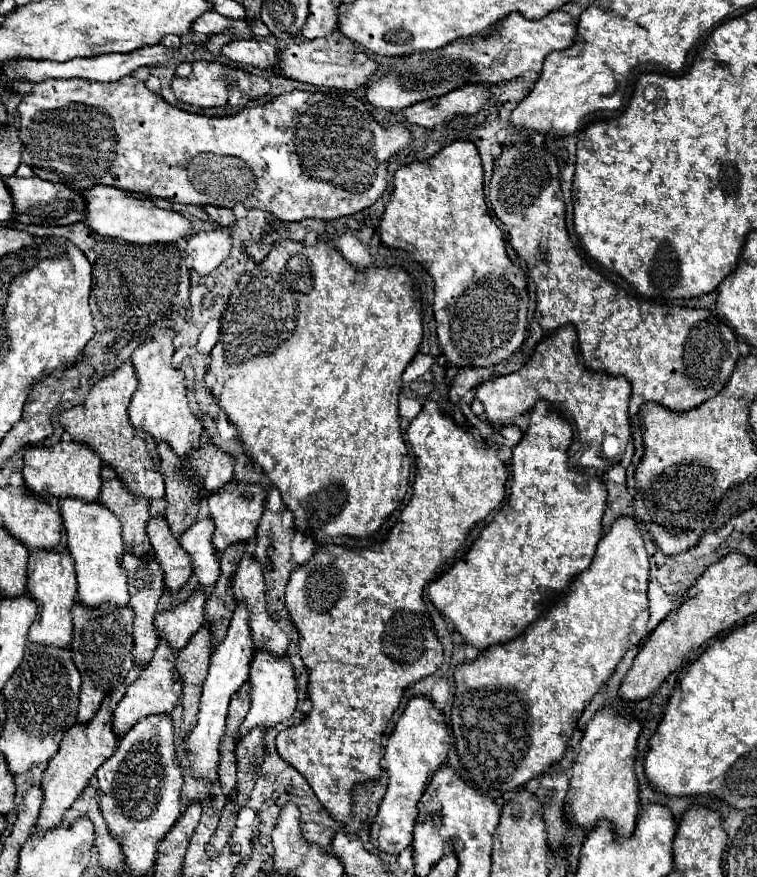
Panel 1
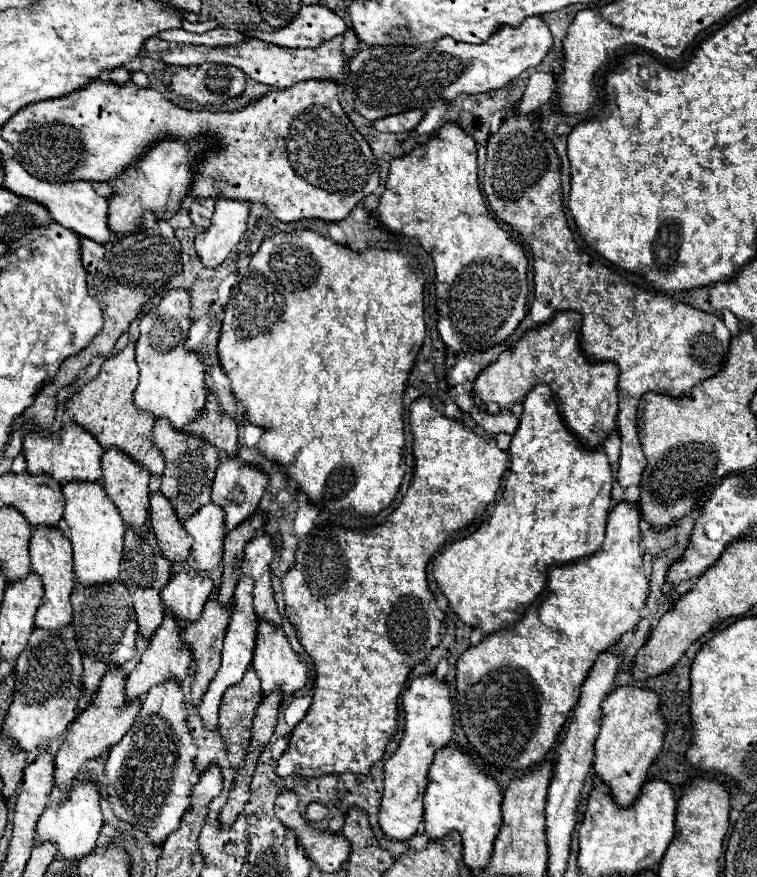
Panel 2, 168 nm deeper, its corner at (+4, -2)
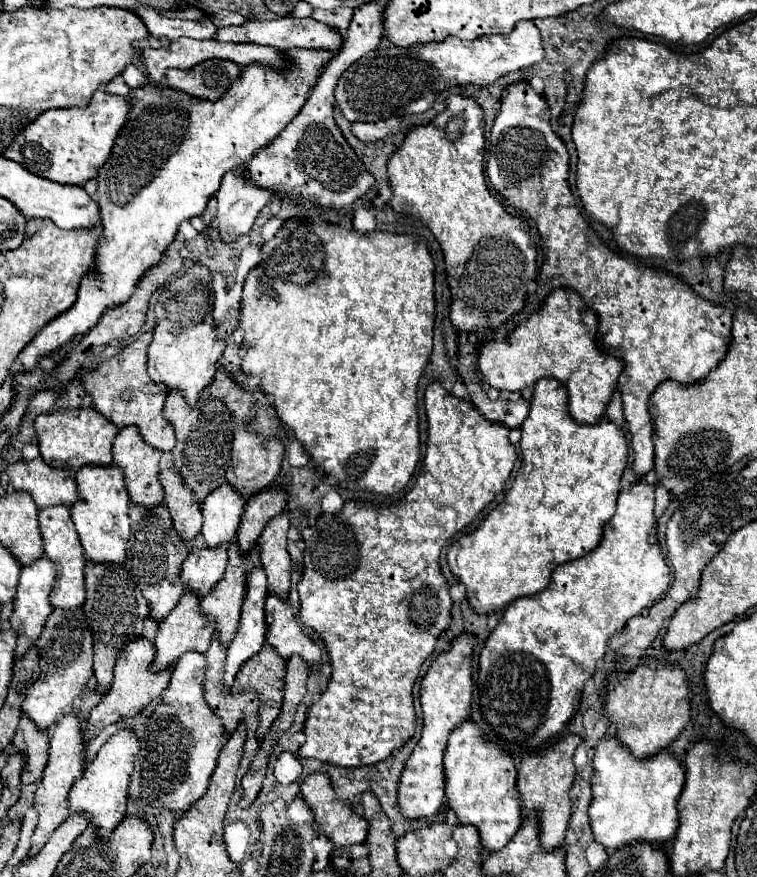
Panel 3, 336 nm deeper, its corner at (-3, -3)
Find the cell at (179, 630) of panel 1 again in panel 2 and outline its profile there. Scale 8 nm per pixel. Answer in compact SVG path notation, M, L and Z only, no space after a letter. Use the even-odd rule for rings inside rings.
M182 568L176 572L166 588L160 592L166 610L174 612L180 622L196 620L214 592L214 582L194 568Z

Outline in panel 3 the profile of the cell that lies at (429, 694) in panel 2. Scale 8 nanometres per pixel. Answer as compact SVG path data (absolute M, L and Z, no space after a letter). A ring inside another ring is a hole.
M461 635L453 641L451 649L441 653L433 665L429 667L427 675L421 681L421 709L423 709L423 731L417 747L409 755L401 781L397 787L397 801L403 817L407 819L423 819L435 815L443 801L445 801L445 773L443 773L443 751L447 745L449 733L463 721L469 719L471 707L471 689L473 689L473 669L471 669L471 655L473 655L475 639L471 635Z

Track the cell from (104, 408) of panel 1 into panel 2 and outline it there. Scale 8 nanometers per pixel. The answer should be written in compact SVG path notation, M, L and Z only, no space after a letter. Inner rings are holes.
M130 342L124 350L120 350L116 356L108 358L100 374L90 380L86 386L82 386L68 402L66 410L72 416L74 422L90 430L96 440L102 444L102 448L118 448L126 452L132 460L146 466L152 474L162 474L164 470L164 456L156 448L152 440L152 426L154 416L148 412L140 412L134 406L134 390L138 386L138 366L134 360L134 342Z

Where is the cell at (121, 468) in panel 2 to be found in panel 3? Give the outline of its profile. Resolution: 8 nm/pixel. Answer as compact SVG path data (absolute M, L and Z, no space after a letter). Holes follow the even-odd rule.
M135 427L121 429L113 441L113 465L123 469L123 473L125 473L125 487L129 491L131 503L141 505L149 511L159 507L163 501L163 489L161 489L161 483L157 477L159 475L159 457L161 457L161 453L157 449L153 449L151 445L147 445Z

